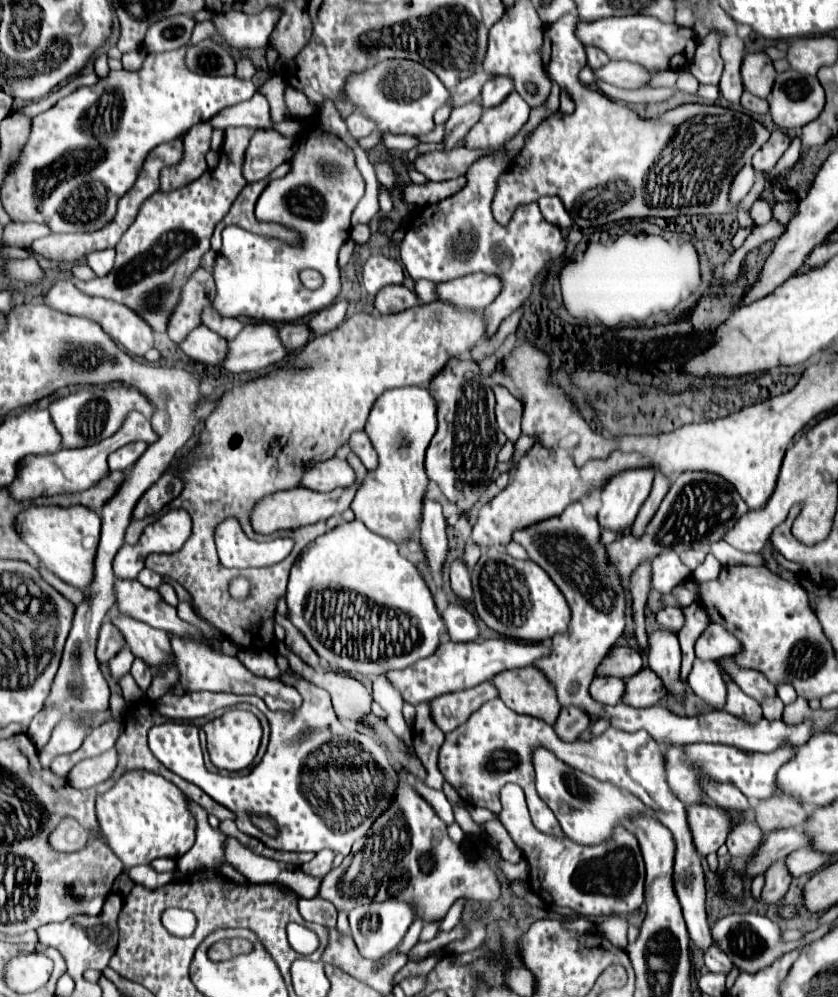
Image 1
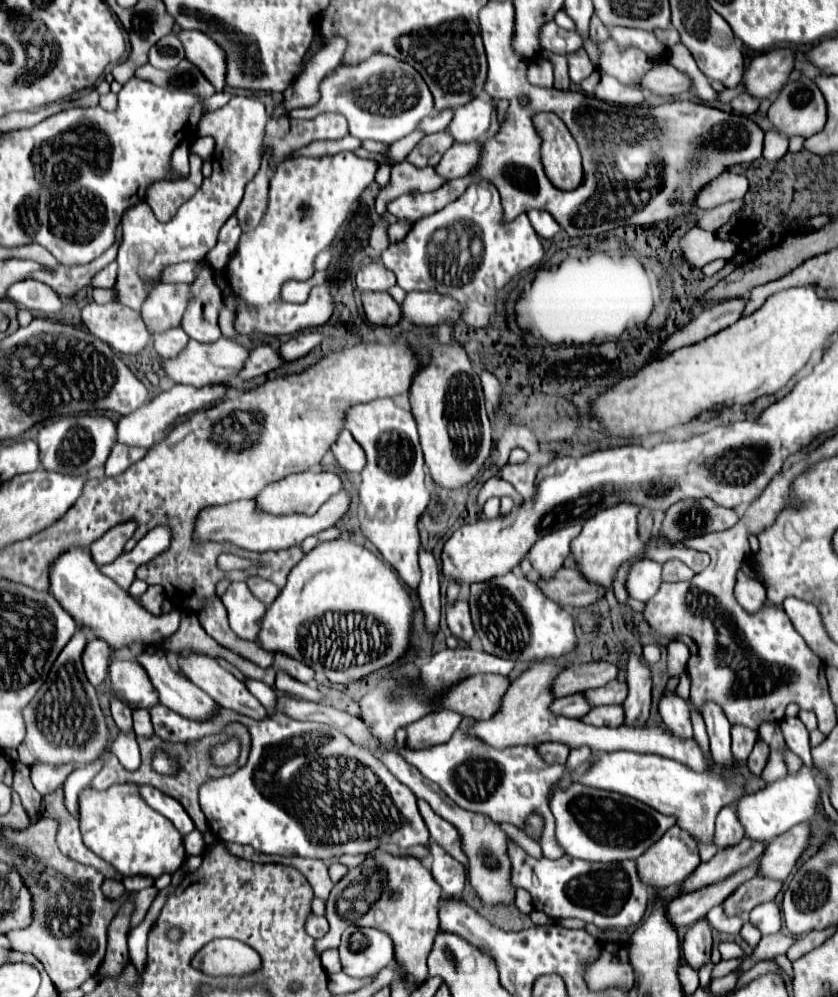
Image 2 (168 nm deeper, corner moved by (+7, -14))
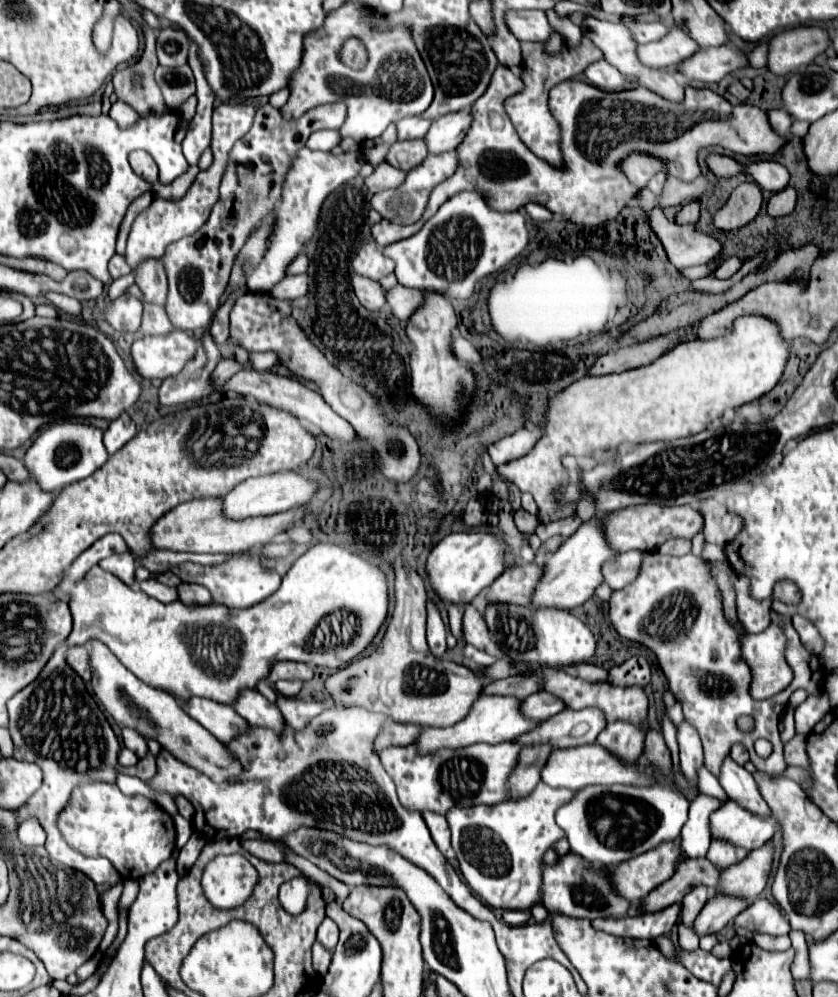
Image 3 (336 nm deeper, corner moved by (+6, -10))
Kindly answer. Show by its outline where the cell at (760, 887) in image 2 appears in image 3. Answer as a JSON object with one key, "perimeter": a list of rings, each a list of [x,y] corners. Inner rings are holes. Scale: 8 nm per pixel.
{"perimeter":[[[713,894],[695,922],[695,932],[701,934],[717,934],[725,928],[737,914],[741,914],[749,906],[745,898],[731,898],[729,894]]]}

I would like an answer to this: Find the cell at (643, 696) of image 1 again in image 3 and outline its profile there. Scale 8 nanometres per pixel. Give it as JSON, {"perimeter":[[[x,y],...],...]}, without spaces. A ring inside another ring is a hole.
{"perimeter":[[[597,708],[583,710],[563,710],[549,718],[529,734],[517,738],[519,744],[541,744],[547,742],[553,748],[571,748],[581,744],[591,744],[599,736],[599,732],[607,726],[607,718]]]}

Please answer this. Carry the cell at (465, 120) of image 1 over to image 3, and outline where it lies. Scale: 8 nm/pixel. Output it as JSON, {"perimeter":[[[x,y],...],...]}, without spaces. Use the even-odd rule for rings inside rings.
{"perimeter":[[[423,138],[395,142],[387,154],[387,162],[401,170],[411,170],[413,166],[419,166],[425,158],[427,158],[427,146]]]}

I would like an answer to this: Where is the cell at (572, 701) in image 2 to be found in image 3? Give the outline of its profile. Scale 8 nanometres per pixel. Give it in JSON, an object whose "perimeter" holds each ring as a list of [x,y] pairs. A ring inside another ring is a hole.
{"perimeter":[[[535,692],[529,698],[525,698],[521,702],[521,710],[525,716],[529,718],[537,718],[537,720],[549,720],[555,714],[563,712],[567,706],[563,702],[559,702],[557,696],[549,694],[549,692]]]}

